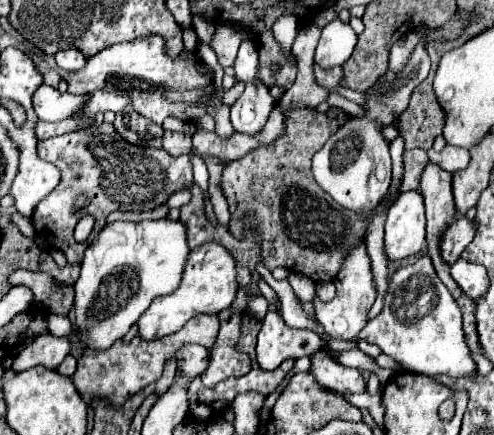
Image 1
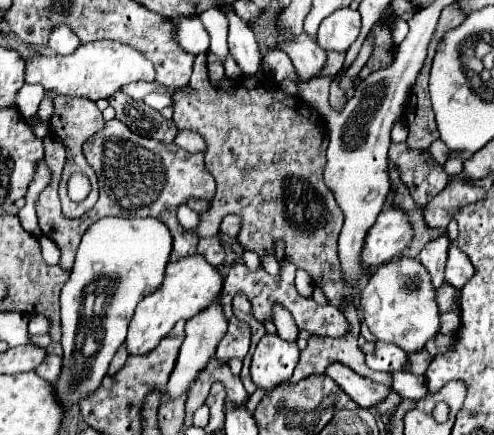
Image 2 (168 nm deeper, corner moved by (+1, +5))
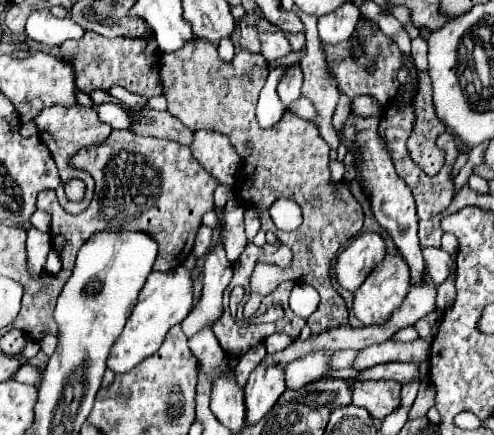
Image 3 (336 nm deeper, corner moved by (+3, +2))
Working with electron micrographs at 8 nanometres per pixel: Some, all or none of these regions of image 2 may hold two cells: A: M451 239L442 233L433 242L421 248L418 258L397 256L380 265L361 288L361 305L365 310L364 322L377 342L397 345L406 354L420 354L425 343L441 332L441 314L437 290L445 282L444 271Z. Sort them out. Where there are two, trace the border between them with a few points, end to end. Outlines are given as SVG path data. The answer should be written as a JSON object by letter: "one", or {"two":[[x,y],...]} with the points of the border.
{"A":{"two":[[418,258],[418,261],[429,273],[432,284],[438,289]]}}

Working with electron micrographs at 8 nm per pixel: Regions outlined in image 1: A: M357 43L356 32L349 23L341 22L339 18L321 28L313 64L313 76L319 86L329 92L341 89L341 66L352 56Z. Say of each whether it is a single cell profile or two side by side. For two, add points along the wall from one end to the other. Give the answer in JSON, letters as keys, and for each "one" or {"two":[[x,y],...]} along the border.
{"A":{"two":[[314,63],[327,69],[337,65],[340,66]]}}

